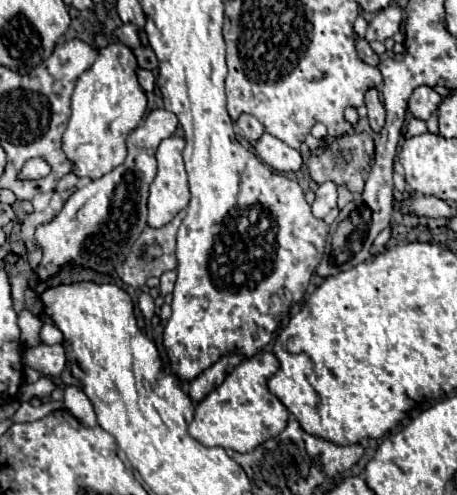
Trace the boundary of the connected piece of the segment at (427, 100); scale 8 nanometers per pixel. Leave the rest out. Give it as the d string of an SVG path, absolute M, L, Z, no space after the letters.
M421 85L421 87L417 87L417 89L413 91L413 95L411 95L411 99L409 99L409 111L411 111L415 117L427 121L427 119L431 117L431 113L437 111L439 103L441 103L441 95L439 95L437 91L433 91L431 87Z

